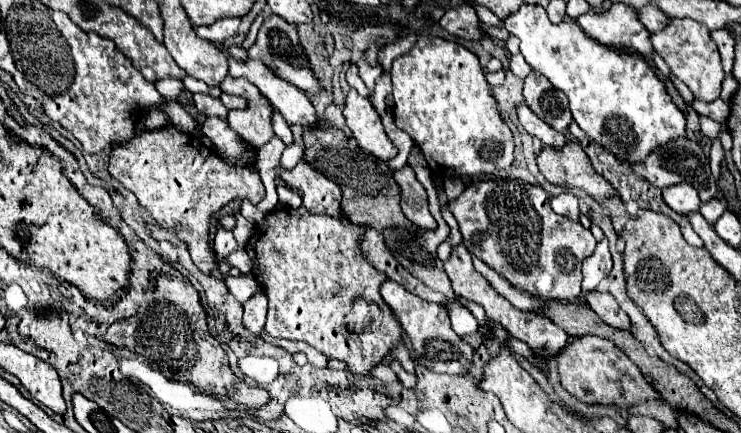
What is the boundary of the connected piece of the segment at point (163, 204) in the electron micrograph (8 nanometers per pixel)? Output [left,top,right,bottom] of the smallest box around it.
[110,126,264,274]

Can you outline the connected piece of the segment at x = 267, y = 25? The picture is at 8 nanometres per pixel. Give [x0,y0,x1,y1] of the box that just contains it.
[248,14,320,94]

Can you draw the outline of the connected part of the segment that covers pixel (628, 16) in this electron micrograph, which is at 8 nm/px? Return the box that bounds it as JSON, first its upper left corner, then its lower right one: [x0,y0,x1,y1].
[576,2,654,60]

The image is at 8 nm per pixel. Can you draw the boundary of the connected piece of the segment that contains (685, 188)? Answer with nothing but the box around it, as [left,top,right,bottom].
[662,184,702,216]

